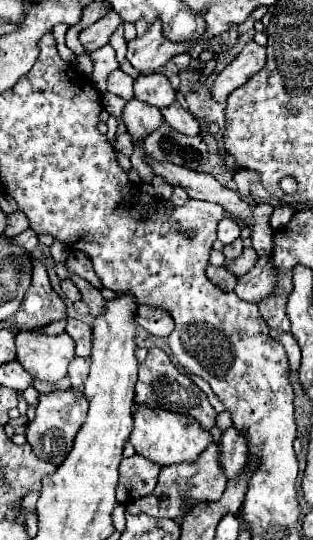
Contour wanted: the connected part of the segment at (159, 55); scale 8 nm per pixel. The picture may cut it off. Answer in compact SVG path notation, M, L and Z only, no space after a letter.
M157 19L141 37L127 43L127 59L141 73L153 73L179 53L187 53L191 43L173 43L163 35L163 23Z

